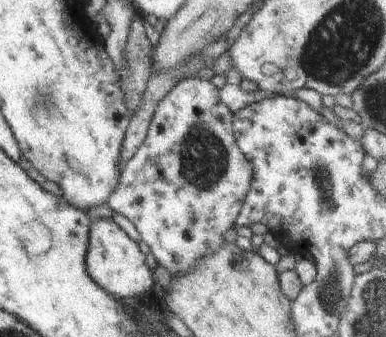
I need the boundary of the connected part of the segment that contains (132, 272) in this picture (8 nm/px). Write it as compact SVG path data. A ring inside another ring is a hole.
M109 218L91 219L89 228L89 244L85 265L87 274L102 290L117 300L135 298L149 290L160 298L165 298L167 293L160 285L155 285L153 272L148 268L145 258L138 244Z

